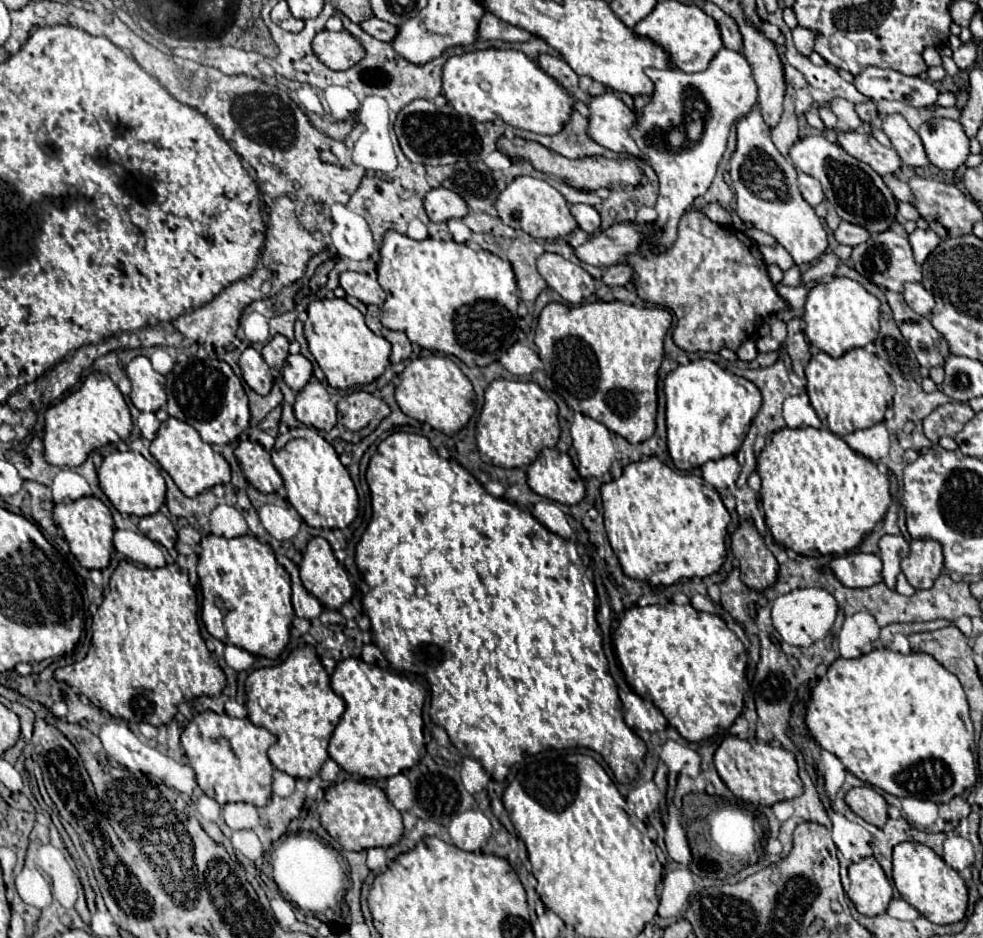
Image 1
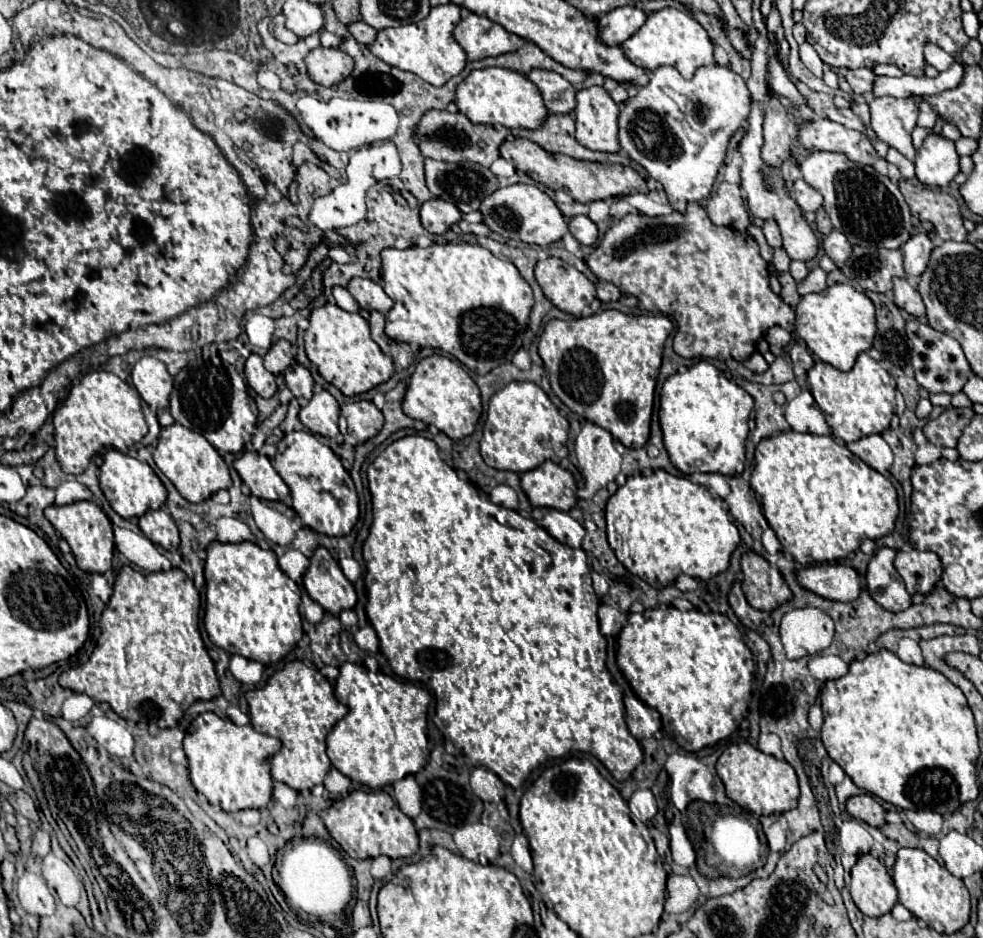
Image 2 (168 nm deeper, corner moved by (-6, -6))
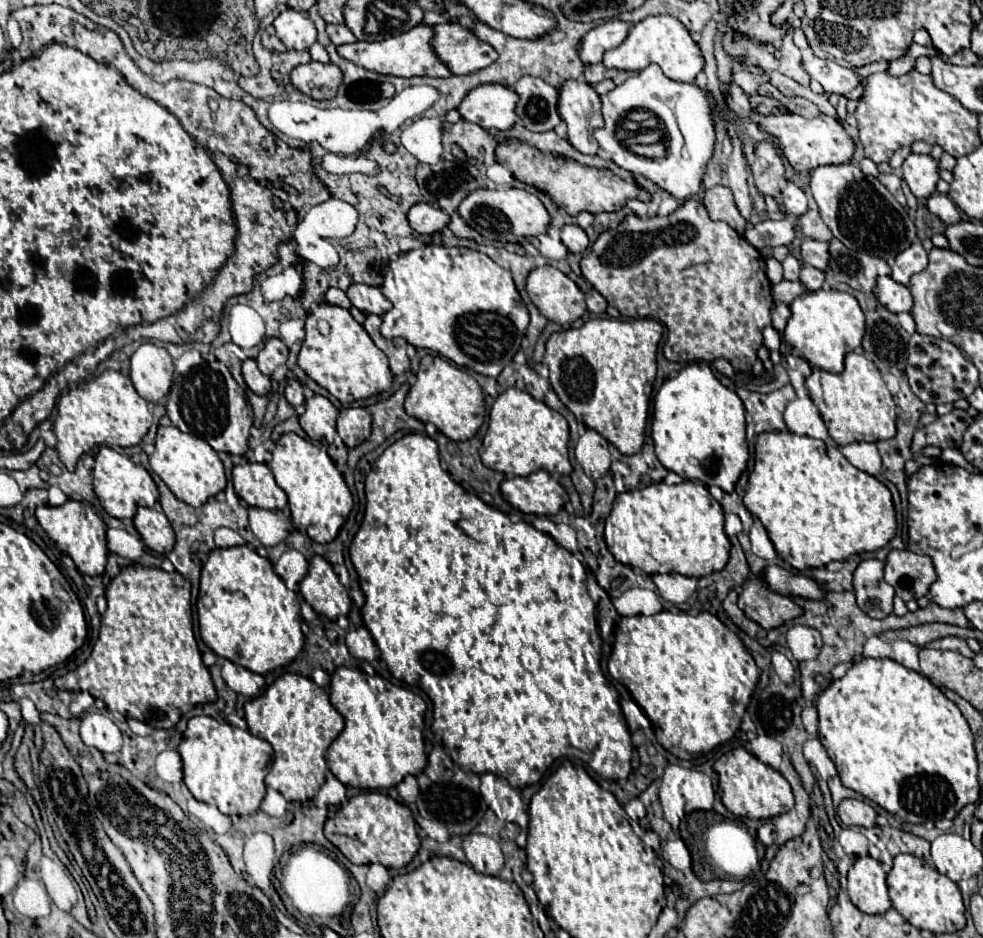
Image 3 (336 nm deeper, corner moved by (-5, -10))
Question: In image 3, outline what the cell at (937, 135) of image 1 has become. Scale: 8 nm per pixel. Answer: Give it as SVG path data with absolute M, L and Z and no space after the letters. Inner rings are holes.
M908 155L902 165L902 179L916 199L930 197L938 183L938 161L930 155Z

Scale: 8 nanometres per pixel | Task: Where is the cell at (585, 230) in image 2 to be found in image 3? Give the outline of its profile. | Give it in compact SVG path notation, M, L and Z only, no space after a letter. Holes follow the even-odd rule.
M564 225L562 227L562 243L566 245L566 249L570 253L584 253L590 245L584 229L580 229L578 225Z

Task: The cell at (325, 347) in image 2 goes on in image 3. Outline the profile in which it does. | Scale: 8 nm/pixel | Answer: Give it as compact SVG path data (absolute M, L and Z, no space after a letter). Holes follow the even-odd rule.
M320 303L310 309L306 317L306 337L298 353L298 367L306 371L306 375L324 387L330 395L334 395L342 405L384 393L392 385L392 373L386 355L374 345L364 327L354 321L348 309L330 303ZM320 319L330 325L328 335L318 331Z

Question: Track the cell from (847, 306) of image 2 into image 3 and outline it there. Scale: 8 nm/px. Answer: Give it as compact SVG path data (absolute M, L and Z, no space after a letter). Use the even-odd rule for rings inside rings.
M818 289L798 295L790 305L790 311L792 315L782 333L784 341L790 343L802 359L808 359L808 363L814 363L816 367L830 373L842 373L844 355L856 351L864 335L864 313L858 301L850 293Z

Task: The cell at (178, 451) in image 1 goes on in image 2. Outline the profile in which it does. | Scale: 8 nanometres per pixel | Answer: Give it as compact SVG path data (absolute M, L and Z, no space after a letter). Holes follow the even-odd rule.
M173 423L161 429L159 445L153 451L153 461L189 503L201 503L213 493L229 489L233 485L229 467L225 465L223 457L209 445L209 441L201 433L195 433L181 423Z

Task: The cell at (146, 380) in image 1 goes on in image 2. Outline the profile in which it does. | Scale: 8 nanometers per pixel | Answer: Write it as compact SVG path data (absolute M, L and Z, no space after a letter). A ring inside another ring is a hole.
M143 357L135 363L131 379L141 399L153 409L169 407L169 393L173 389L173 377L167 373L165 365L155 357Z

